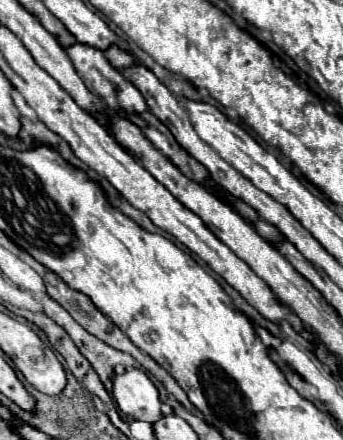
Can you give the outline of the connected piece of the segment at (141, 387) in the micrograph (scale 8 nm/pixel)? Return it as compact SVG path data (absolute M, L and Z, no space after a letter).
M127 368L121 376L113 378L113 398L121 414L135 420L155 424L163 418L159 392L143 370Z

